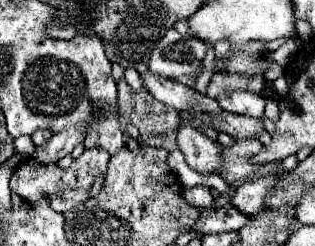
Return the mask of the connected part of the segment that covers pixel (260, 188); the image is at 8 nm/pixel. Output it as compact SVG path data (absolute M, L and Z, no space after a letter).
M268 176L268 178L254 178L244 182L242 186L238 186L236 194L232 196L230 204L234 208L238 208L242 214L246 216L254 216L256 212L260 212L262 202L264 202L264 194L268 192L268 188L276 182L276 178Z

